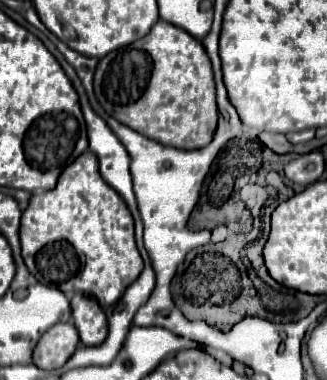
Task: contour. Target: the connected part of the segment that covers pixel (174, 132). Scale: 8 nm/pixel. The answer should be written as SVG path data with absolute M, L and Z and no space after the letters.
M155 22L151 32L99 60L93 80L103 110L135 132L173 148L203 148L217 128L215 82L203 44L169 22Z

